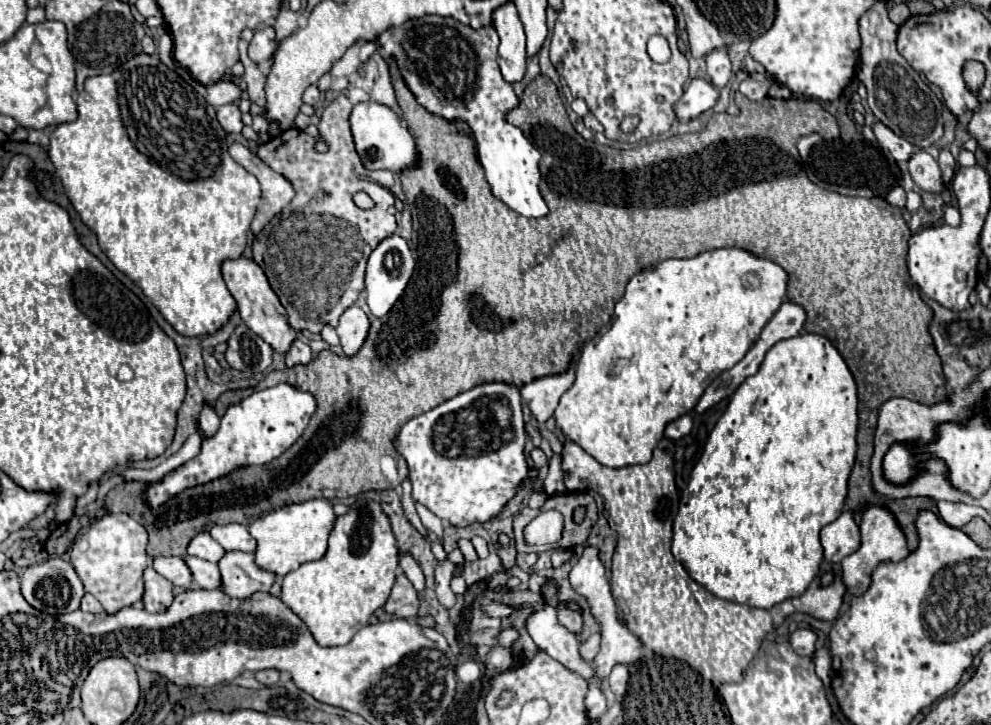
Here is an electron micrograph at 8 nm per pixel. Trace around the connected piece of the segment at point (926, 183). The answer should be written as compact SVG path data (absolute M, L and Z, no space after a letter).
M917 151L911 159L909 159L909 173L913 177L913 181L929 193L943 193L947 189L947 185L941 179L941 169L937 165L937 161L927 153L927 151Z

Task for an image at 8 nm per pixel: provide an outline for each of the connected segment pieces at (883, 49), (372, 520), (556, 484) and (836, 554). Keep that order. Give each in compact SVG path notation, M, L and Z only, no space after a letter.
M879 1L861 19L861 63L857 77L863 81L869 93L869 107L877 121L887 125L895 135L907 139L915 149L927 149L943 135L941 121L941 101L919 77L919 73L907 63L907 59L897 51L897 31L899 27L887 17L887 5Z
M359 495L349 513L337 517L325 557L303 563L299 569L285 575L281 601L305 621L321 647L345 645L389 599L397 565L399 549L389 517L381 511L379 503Z
M553 453L551 461L549 461L549 473L547 473L547 479L545 479L545 487L543 487L543 489L549 489L549 495L567 491L567 489L565 489L565 485L563 485L563 473L561 473L561 457L559 457L557 453Z
M849 511L841 513L837 521L821 529L821 545L825 549L825 559L831 563L841 563L847 555L857 551L861 545L859 525Z

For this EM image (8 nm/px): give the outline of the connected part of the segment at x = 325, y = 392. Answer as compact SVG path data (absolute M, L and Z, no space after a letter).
M391 59L389 63L389 71L391 71L391 81L393 81L393 89L399 101L399 107L403 111L403 117L407 121L407 125L415 131L417 135L417 149L421 153L421 161L417 167L413 169L405 169L401 173L401 185L403 185L403 193L405 193L405 205L411 211L411 221L413 221L413 231L419 237L419 243L425 245L415 245L415 257L417 257L417 267L413 273L413 279L409 281L409 287L405 289L405 295L395 303L393 311L389 311L389 315L375 319L377 323L373 325L371 319L371 331L361 347L361 351L355 357L337 357L331 351L321 351L319 357L315 357L309 365L295 365L291 369L283 369L283 371L271 371L265 379L260 381L256 387L241 388L237 390L227 391L223 393L217 403L215 403L215 413L217 415L225 415L227 407L233 403L250 396L255 390L261 391L268 387L273 387L277 383L289 383L301 391L313 391L315 399L317 399L317 411L313 413L313 419L309 421L309 427L305 429L305 433L297 439L297 443L293 443L293 447L289 447L279 459L273 459L269 465L257 467L257 465L249 465L249 467L239 467L235 471L231 471L229 475L215 479L211 483L203 483L203 485L195 485L191 489L181 491L179 495L171 497L165 505L153 509L145 503L143 499L143 491L149 487L149 483L141 483L141 481L127 481L117 485L115 489L111 489L107 493L105 499L105 511L107 513L127 513L133 519L137 519L149 533L149 545L147 545L147 555L151 557L159 557L159 555L185 555L185 549L189 545L189 541L201 533L201 531L209 531L209 527L213 525L221 525L221 523L243 523L249 525L253 519L257 519L263 513L271 513L281 509L283 505L289 503L303 503L309 499L343 499L343 497L351 497L351 495L359 495L365 491L383 491L383 489L391 489L391 483L385 479L385 475L379 469L379 459L383 455L391 455L397 461L397 469L401 479L407 477L407 465L405 461L397 455L395 451L395 437L399 433L399 429L413 417L441 405L445 399L451 399L453 395L459 395L463 391L469 391L481 383L513 383L515 387L523 387L527 383L531 383L533 379L539 377L547 377L547 375L557 375L557 373L565 373L571 365L571 361L577 357L577 353L581 351L581 347L585 343L589 343L589 339L593 339L593 335L611 319L613 315L613 307L615 303L621 299L621 295L625 293L625 287L629 283L629 279L633 275L637 275L637 271L647 271L649 267L655 267L657 263L661 263L661 259L689 259L693 255L699 255L701 251L711 251L717 247L745 247L745 251L753 251L753 255L761 255L763 259L773 259L773 263L781 265L787 275L789 275L789 283L787 283L787 299L791 303L803 305L805 313L807 313L807 321L805 321L805 331L807 333L817 333L827 337L835 349L841 353L841 357L845 359L847 367L851 369L857 389L859 389L859 435L857 435L857 459L855 459L855 467L851 471L849 477L849 497L847 497L847 505L849 511L853 513L861 513L865 507L869 505L883 505L885 509L889 509L901 531L903 531L903 499L885 499L883 495L877 495L877 491L873 491L873 483L871 483L871 471L869 471L869 459L873 453L873 435L875 435L875 427L877 427L877 415L879 415L879 407L889 401L891 397L909 397L911 401L923 403L923 405L935 405L939 401L947 399L947 389L945 389L945 377L943 377L943 367L941 367L941 357L937 355L935 347L933 347L933 339L929 335L929 323L933 319L933 311L931 307L921 299L919 291L914 289L909 283L909 271L907 271L907 241L911 237L909 225L903 219L903 213L899 207L889 205L885 199L881 197L851 197L847 195L835 195L833 191L825 191L821 187L817 187L815 183L809 181L809 177L805 173L795 173L789 175L787 173L787 151L781 151L781 145L785 145L789 141L789 135L797 141L803 135L811 135L811 133L819 133L825 139L835 139L839 137L839 127L837 121L831 113L827 113L817 101L799 101L799 99L771 99L765 97L763 101L749 101L745 99L739 91L735 93L735 103L739 107L739 111L747 113L747 117L743 115L743 119L737 119L737 115L727 115L727 113L715 113L705 131L699 133L687 133L687 135L675 135L671 139L665 141L653 141L653 143L645 143L639 145L635 149L629 151L617 151L613 147L605 147L599 145L595 141L585 141L571 125L563 101L559 97L557 87L551 83L551 79L539 75L523 93L521 103L517 109L513 109L509 113L509 123L517 125L523 129L523 133L531 139L531 143L541 151L541 195L545 197L547 205L549 205L549 215L539 219L539 225L531 225L531 219L515 213L513 209L509 209L505 203L501 203L501 199L493 197L491 187L485 179L483 167L477 159L477 153L473 149L473 141L465 131L465 123L455 121L449 123L441 117L431 115L429 111L425 111L413 97L413 93L407 89L405 81L399 75L399 69L395 65L395 61Z

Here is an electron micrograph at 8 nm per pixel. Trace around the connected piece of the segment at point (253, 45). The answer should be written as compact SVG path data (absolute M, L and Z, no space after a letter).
M265 27L255 33L255 37L249 43L249 57L257 63L263 59L269 59L275 51L275 31L273 27Z

